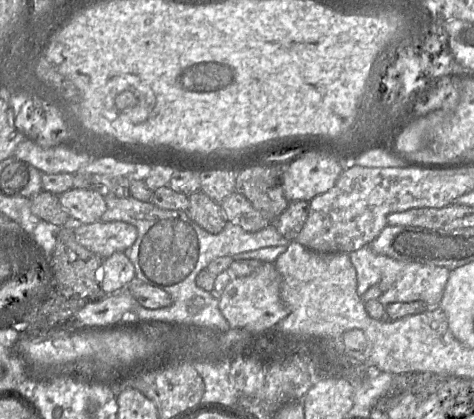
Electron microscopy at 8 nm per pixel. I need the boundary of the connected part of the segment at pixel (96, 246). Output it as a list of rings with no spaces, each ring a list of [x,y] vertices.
[[[122,221],[75,224],[74,234],[79,244],[103,259],[124,252],[137,239],[136,227]]]

